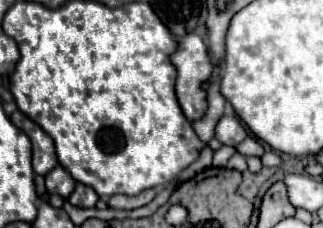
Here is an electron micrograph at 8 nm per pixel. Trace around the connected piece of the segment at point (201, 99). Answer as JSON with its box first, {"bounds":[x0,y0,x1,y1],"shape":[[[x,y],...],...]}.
{"bounds":[171,32,213,122],"shape":[[[189,32],[177,40],[177,50],[171,54],[171,64],[177,68],[175,94],[189,122],[199,120],[207,110],[207,92],[201,88],[209,80],[213,66],[209,62],[205,42]]]}

